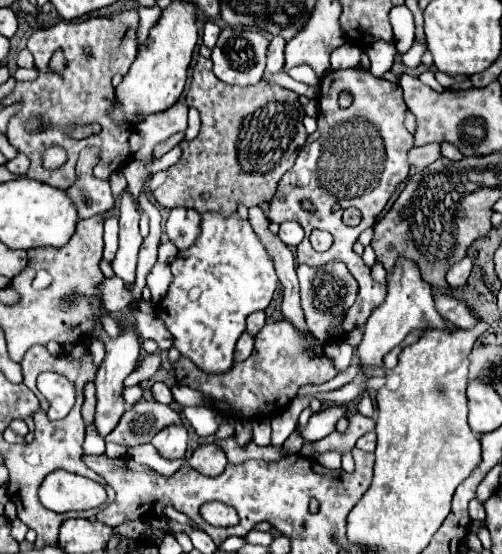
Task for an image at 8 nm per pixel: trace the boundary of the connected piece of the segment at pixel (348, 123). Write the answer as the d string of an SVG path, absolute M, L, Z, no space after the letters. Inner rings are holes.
M351 68L329 71L321 81L319 109L321 113L317 117L317 131L307 139L307 143L299 151L295 165L279 181L279 189L269 207L269 221L278 224L284 221L297 221L303 227L305 239L297 245L299 263L319 267L319 265L339 259L349 267L351 275L357 279L359 283L357 301L347 311L345 323L337 331L331 331L333 339L338 339L339 335L343 335L347 329L361 327L371 315L371 311L385 301L387 287L383 283L377 283L371 277L371 269L353 251L353 243L357 241L361 231L365 231L369 225L375 223L377 215L385 209L397 185L407 179L407 173L409 173L407 153L413 147L413 135L407 133L407 129L403 127L407 105L403 101L401 87L391 81L375 81L371 73L363 70ZM345 89L351 91L353 105L347 109L341 109L337 105L337 99L339 99L339 93ZM329 189L341 189L341 199L339 199L339 193L333 193ZM301 199L313 201L317 211L303 213ZM333 205L339 205L341 209L333 213L331 211ZM347 207L361 209L363 213L361 225L349 227L341 221L341 215ZM313 229L329 231L335 237L333 247L329 251L317 253L311 247L309 235Z

